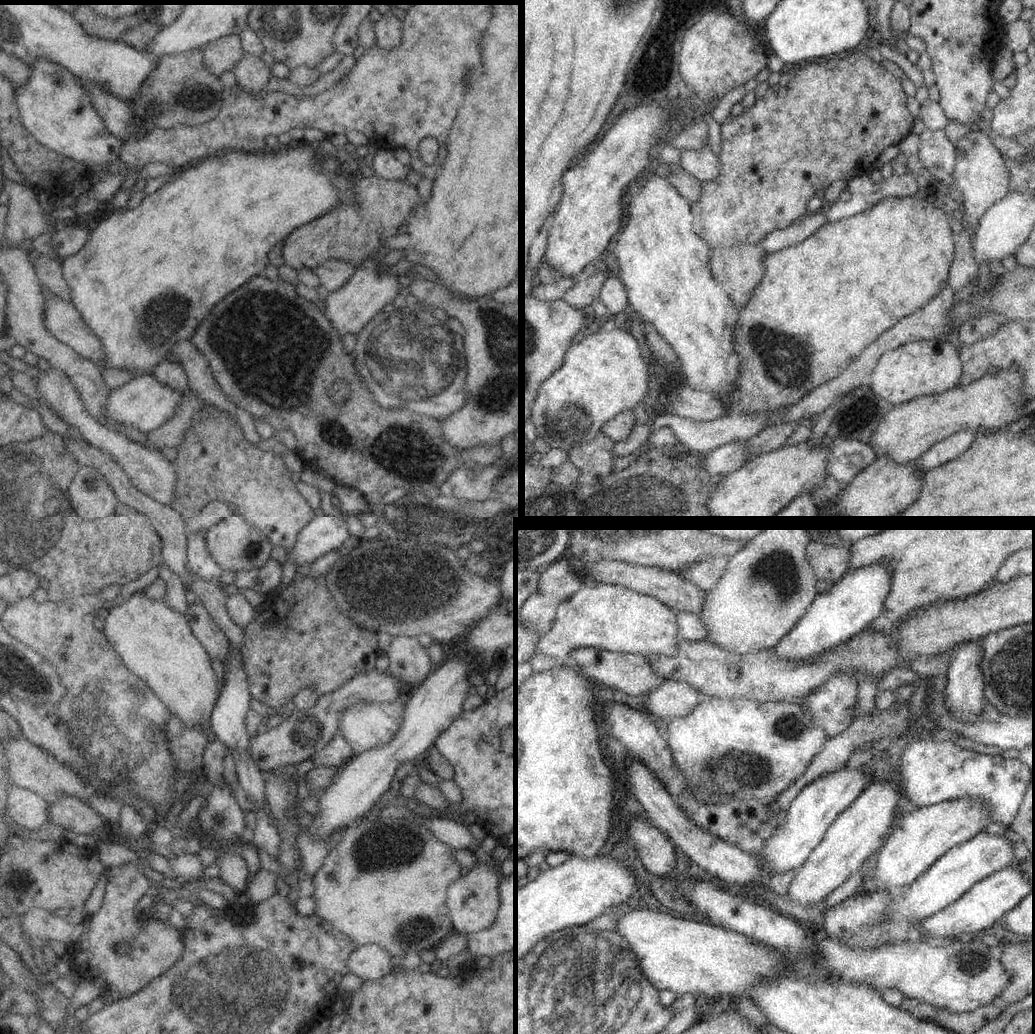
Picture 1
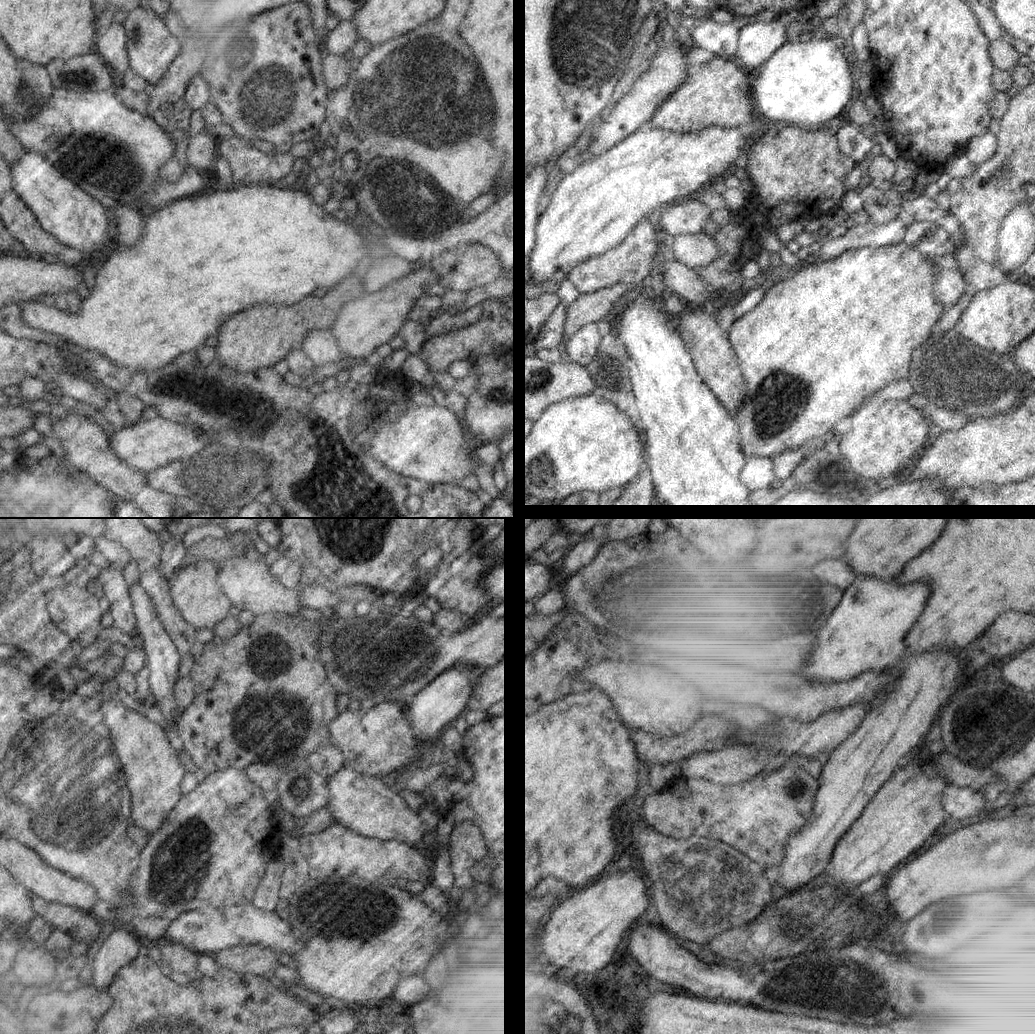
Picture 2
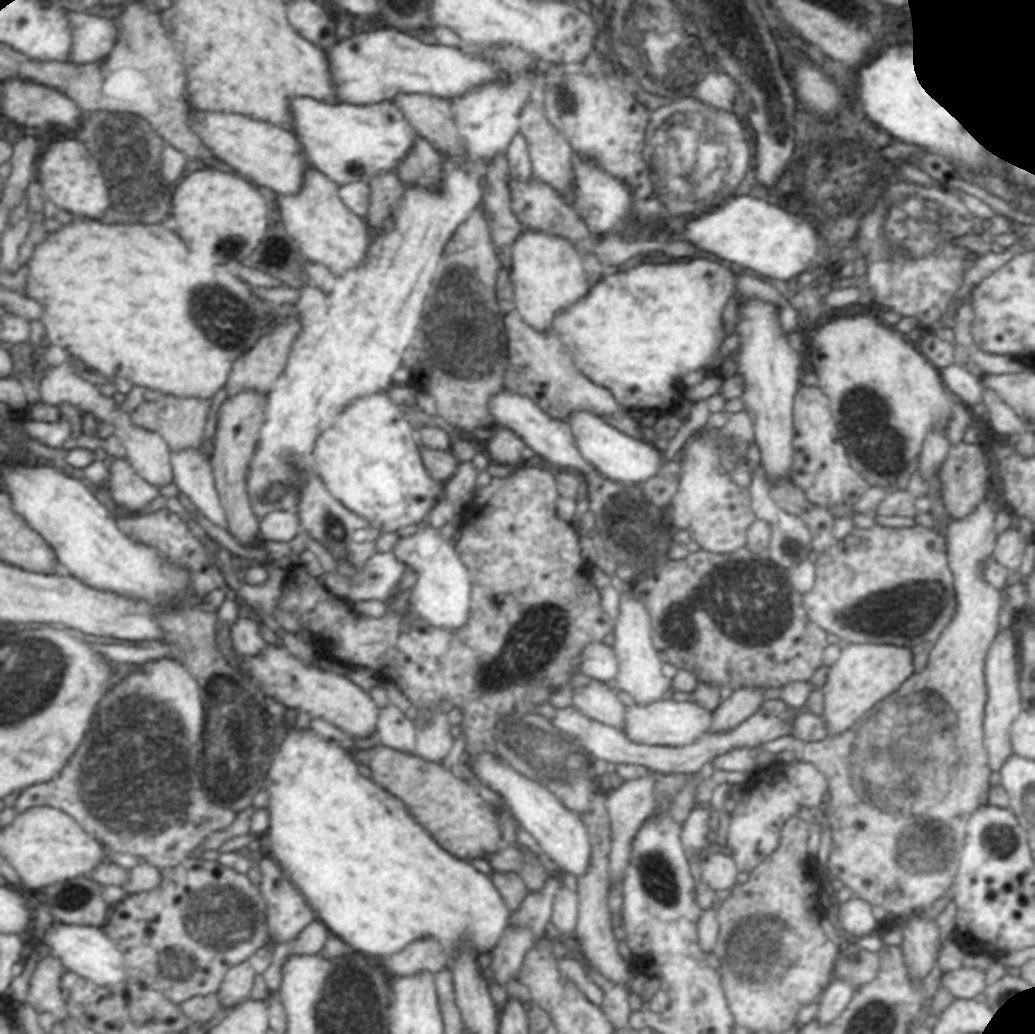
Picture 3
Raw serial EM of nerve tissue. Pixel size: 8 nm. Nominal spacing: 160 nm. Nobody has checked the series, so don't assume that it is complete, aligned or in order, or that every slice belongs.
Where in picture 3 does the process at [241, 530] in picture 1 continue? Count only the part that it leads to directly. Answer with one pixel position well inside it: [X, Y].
[668, 721]

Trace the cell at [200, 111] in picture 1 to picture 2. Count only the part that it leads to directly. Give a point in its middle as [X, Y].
[169, 107]

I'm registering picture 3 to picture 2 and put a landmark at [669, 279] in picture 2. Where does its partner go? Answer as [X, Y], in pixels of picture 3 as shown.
[192, 489]

